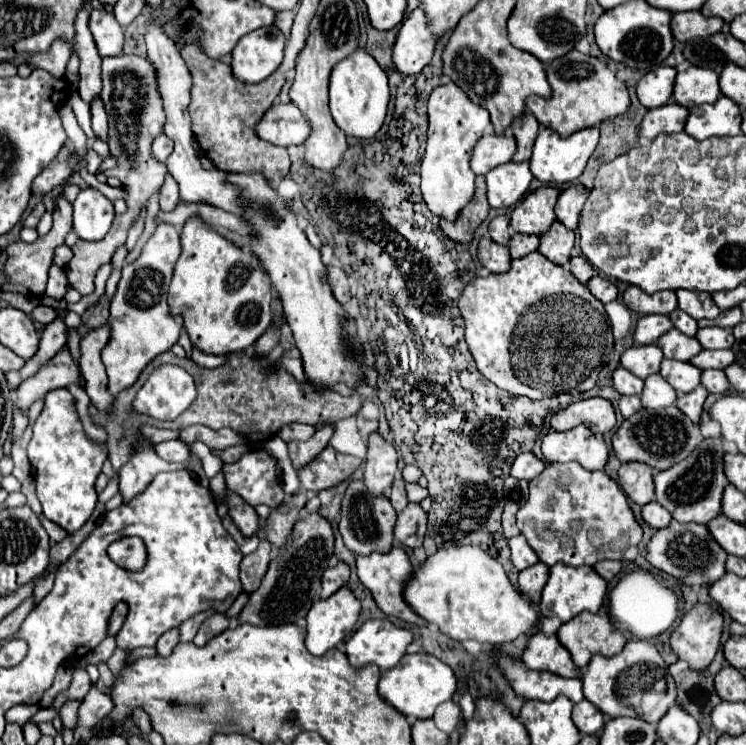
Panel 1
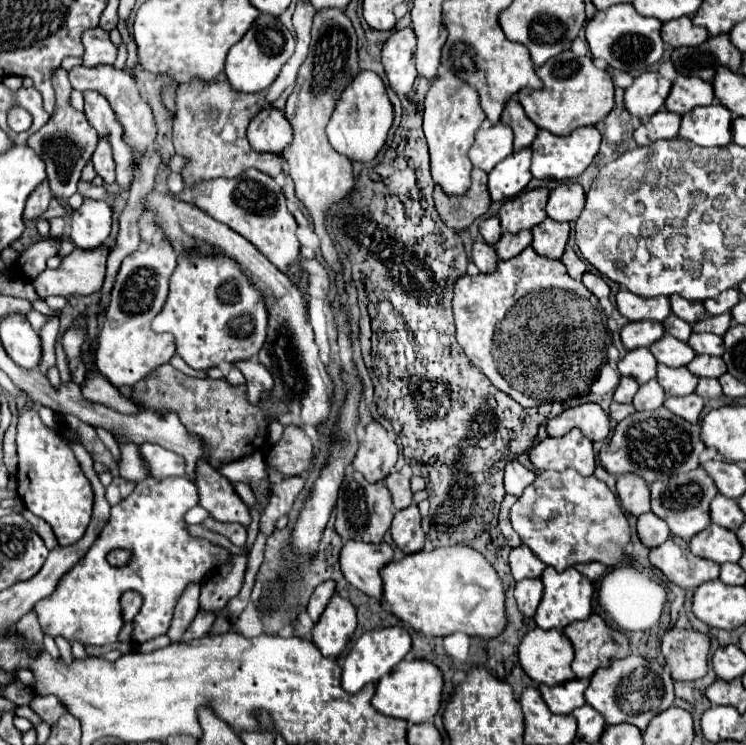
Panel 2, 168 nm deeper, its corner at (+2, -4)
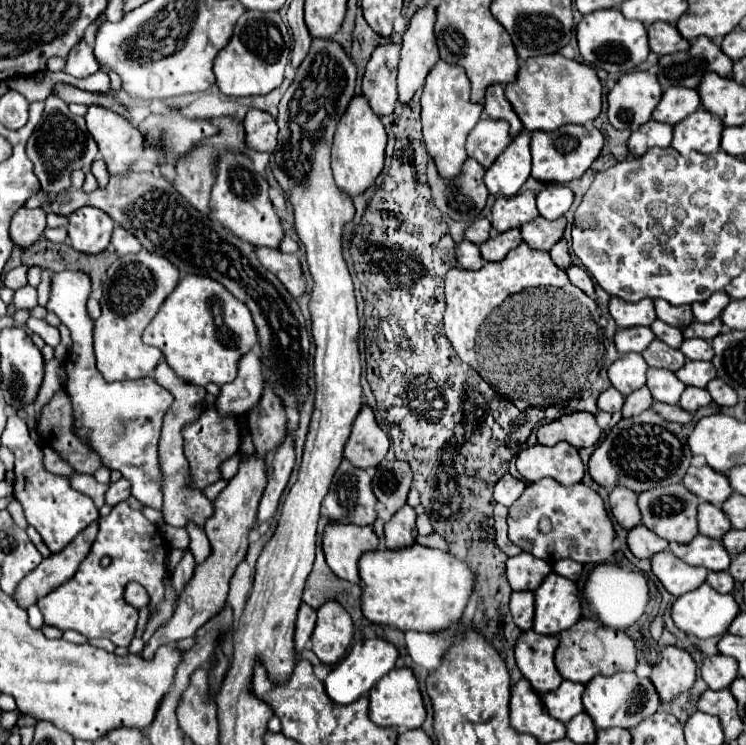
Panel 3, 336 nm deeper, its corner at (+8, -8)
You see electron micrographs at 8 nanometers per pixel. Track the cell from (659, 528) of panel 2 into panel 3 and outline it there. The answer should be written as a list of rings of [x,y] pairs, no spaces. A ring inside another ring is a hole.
[[[637,525],[635,529],[629,531],[627,535],[627,545],[631,553],[637,559],[649,559],[661,551],[667,549],[667,541],[657,537],[653,531],[649,531],[645,525]]]

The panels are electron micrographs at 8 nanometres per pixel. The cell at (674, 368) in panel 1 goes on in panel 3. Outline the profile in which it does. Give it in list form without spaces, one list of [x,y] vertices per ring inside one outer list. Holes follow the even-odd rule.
[[[649,369],[647,371],[647,387],[655,401],[675,405],[679,403],[679,397],[685,389],[685,385],[675,377],[673,371],[667,369]]]

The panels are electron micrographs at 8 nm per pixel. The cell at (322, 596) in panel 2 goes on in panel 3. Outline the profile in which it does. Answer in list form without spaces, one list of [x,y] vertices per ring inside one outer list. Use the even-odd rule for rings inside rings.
[[[301,605],[299,607],[299,615],[297,615],[297,623],[295,623],[295,649],[297,653],[301,653],[307,645],[307,641],[311,639],[311,633],[315,629],[315,609],[311,609],[309,605]]]

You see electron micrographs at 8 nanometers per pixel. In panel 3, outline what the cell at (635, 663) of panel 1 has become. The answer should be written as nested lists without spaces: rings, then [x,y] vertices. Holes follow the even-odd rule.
[[[615,673],[611,677],[597,675],[593,681],[585,685],[583,693],[583,707],[585,713],[593,719],[597,729],[609,727],[623,727],[631,729],[639,725],[645,717],[653,715],[659,705],[659,695],[649,679],[641,679],[635,673]]]

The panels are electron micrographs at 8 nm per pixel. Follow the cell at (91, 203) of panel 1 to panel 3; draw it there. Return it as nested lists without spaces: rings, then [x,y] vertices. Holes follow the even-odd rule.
[[[77,209],[69,215],[69,241],[81,253],[101,253],[107,249],[113,231],[113,219],[101,209]]]

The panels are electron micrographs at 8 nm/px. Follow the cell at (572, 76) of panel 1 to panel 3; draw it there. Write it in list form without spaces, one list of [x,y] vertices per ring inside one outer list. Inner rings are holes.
[[[561,53],[521,61],[517,79],[505,87],[505,97],[527,131],[553,131],[567,123],[585,125],[601,113],[601,95],[603,87],[597,73],[579,61],[565,59]]]

